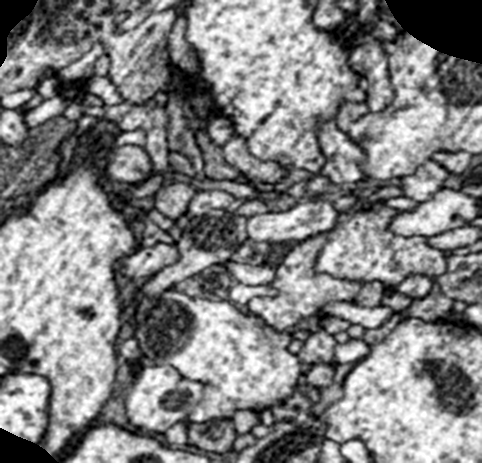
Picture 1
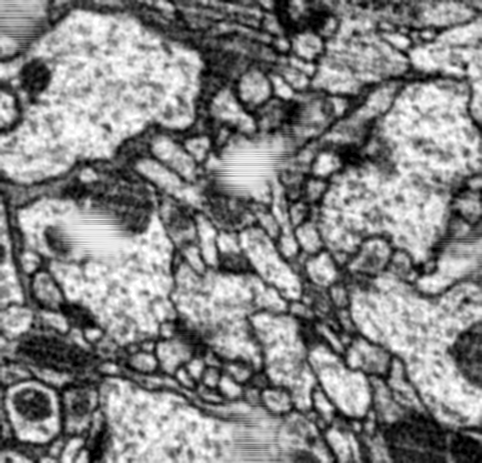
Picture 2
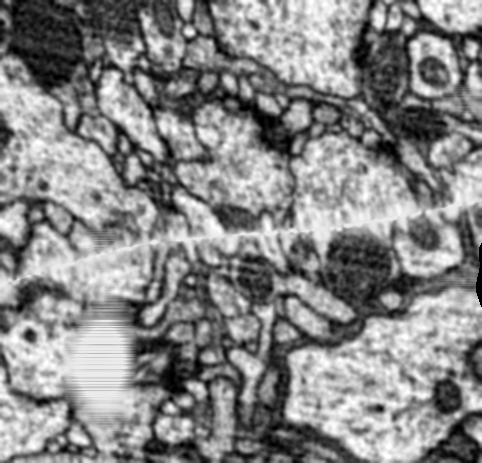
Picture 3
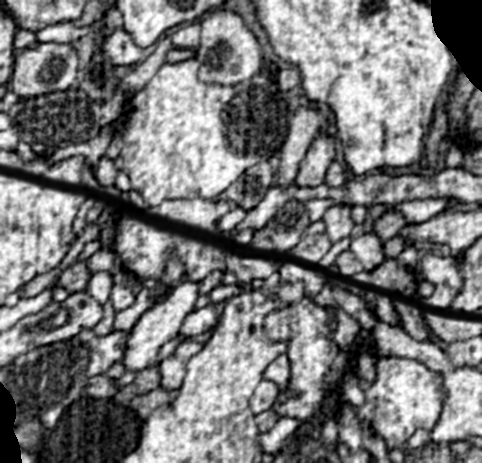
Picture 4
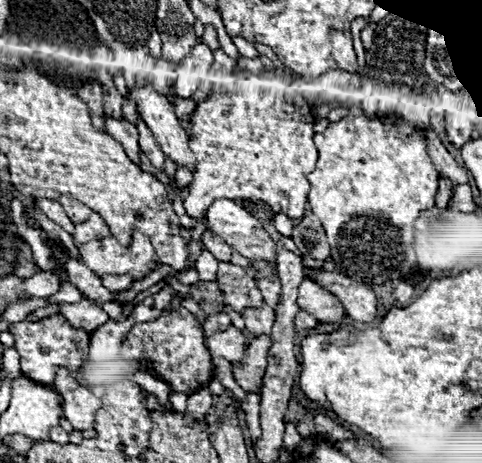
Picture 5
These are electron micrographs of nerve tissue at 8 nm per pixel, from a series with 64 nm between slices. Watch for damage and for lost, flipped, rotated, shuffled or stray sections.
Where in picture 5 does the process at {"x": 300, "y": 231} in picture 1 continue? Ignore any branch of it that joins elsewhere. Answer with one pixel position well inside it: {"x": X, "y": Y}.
{"x": 245, "y": 235}

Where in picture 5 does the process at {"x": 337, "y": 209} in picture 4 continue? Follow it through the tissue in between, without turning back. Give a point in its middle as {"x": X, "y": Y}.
{"x": 258, "y": 321}

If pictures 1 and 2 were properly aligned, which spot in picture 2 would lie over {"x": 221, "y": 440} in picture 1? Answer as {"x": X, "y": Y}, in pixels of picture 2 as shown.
{"x": 47, "y": 302}

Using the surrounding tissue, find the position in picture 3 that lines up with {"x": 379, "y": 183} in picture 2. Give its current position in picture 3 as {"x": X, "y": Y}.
{"x": 99, "y": 296}

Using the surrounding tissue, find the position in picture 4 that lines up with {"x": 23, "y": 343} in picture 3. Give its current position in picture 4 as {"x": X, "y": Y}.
{"x": 393, "y": 419}

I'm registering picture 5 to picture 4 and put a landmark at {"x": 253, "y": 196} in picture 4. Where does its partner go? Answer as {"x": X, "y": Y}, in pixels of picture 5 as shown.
{"x": 299, "y": 239}

